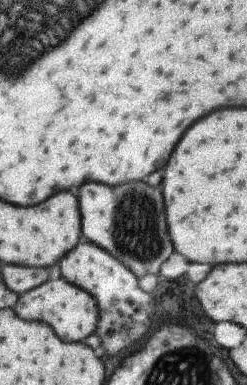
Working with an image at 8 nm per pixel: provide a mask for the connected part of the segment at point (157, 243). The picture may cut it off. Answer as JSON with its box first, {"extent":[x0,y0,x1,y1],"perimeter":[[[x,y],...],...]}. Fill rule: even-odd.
{"extent":[78,182,174,276],"perimeter":[[[144,182],[120,184],[116,188],[106,188],[102,184],[84,184],[80,186],[78,206],[82,236],[108,252],[134,276],[158,274],[160,264],[174,250],[166,234],[162,196],[158,188],[150,188]]]}

